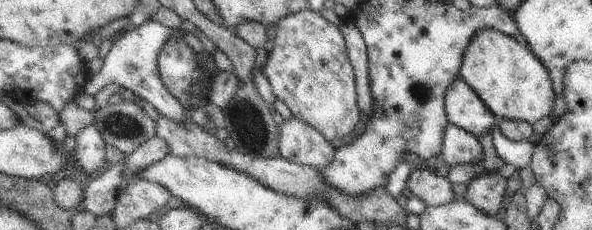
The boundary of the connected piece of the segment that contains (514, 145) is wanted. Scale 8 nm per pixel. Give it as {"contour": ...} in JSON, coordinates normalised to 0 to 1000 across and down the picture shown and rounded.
{"contour":[[[834,535],[831,552],[831,596],[834,622],[834,657],[838,674],[851,700],[872,717],[877,739],[897,717],[905,626],[897,609],[878,617],[855,604],[845,570],[843,535]]]}

